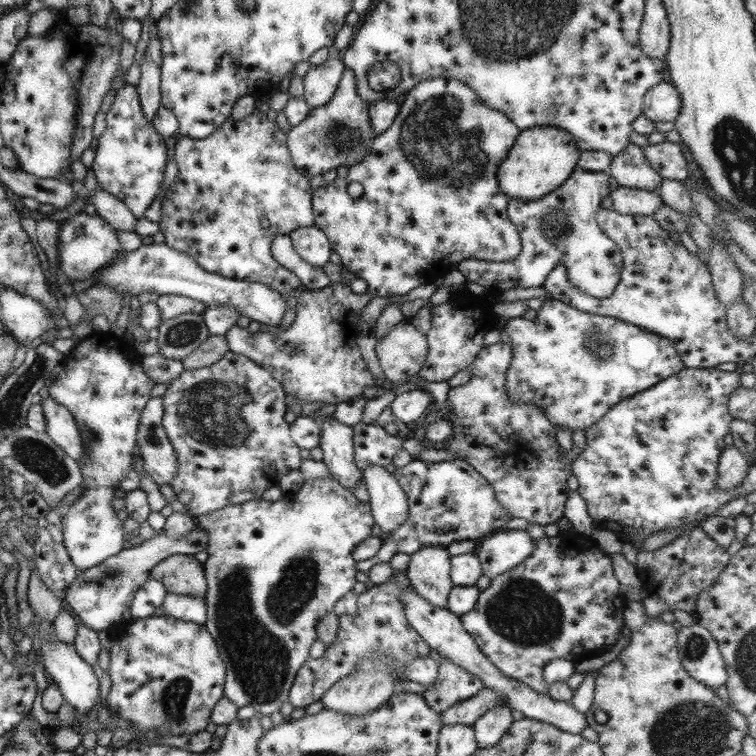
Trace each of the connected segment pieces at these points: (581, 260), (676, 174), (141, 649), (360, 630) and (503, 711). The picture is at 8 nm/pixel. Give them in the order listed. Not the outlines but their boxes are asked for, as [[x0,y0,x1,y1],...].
[[457,168,621,298],[642,140,689,183],[103,614,226,737],[288,571,430,708],[473,705,511,748]]

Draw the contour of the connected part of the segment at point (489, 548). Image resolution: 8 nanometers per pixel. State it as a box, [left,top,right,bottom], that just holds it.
[476,530,535,580]

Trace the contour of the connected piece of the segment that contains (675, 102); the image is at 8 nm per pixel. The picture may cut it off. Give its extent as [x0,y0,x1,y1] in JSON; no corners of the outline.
[641,83,681,123]

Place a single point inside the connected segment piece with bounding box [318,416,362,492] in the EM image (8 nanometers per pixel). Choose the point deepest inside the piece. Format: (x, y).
(336, 443)

